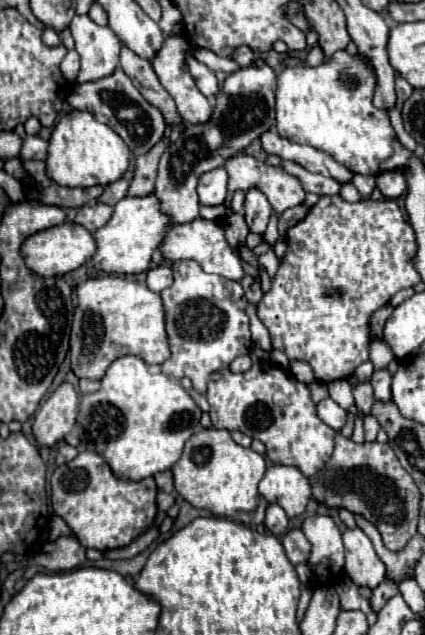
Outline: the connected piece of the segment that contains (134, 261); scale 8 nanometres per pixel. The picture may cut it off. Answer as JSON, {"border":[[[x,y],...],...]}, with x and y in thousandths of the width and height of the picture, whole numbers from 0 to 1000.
{"border":[[[351,306],[341,312],[289,312],[271,321],[261,346],[233,359],[219,375],[228,381],[228,397],[219,400],[219,416],[228,425],[252,431],[332,431],[355,416],[355,400],[388,372],[398,343],[374,331],[374,315]]]}

